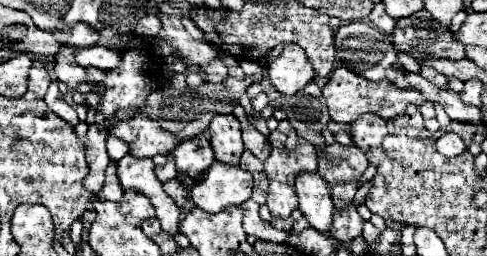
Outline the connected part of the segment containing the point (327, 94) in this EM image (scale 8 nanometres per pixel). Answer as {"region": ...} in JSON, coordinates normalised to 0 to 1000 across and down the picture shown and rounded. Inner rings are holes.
{"region":[[[702,250],[682,281],[674,328],[661,344],[661,367],[669,383],[682,469],[686,477],[710,477],[710,484],[723,484],[727,469],[735,469],[735,453],[743,453],[752,438],[776,445],[784,461],[809,461],[809,453],[825,445],[838,406],[867,406],[871,398],[867,367],[858,367],[858,359],[809,344],[809,328],[793,328],[793,313],[760,320],[752,305],[731,297],[727,281],[719,281]]]}

